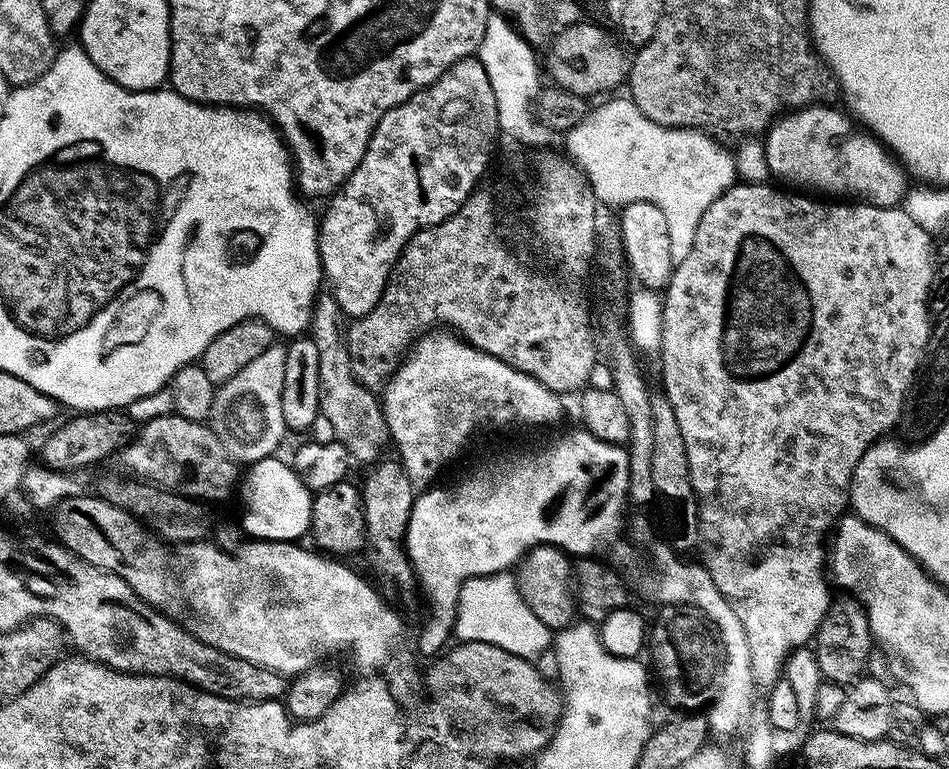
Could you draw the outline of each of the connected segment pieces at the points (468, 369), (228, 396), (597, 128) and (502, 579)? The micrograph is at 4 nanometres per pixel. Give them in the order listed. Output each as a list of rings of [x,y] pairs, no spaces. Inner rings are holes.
[[[432,332],[424,336],[412,348],[404,365],[391,373],[382,392],[382,411],[387,435],[396,443],[395,455],[413,485],[428,486],[451,460],[464,452],[468,439],[479,428],[504,428],[507,424],[552,424],[560,416],[561,397],[530,374],[519,372],[503,364],[496,356],[473,347],[459,335],[448,332]]]
[[[274,342],[269,348],[262,350],[262,354],[254,358],[254,362],[249,362],[245,368],[238,370],[234,378],[217,387],[216,409],[210,417],[210,424],[228,459],[237,466],[249,466],[280,452],[280,443],[289,431],[286,418],[282,418],[282,378],[286,378],[286,347],[283,343]]]
[[[628,96],[612,98],[597,107],[591,107],[578,124],[567,130],[564,139],[565,155],[583,174],[593,199],[599,205],[621,208],[635,201],[648,201],[662,211],[666,219],[673,267],[680,265],[689,254],[702,214],[738,178],[733,153],[720,146],[715,137],[695,128],[664,127],[650,122]]]
[[[495,572],[493,576],[476,576],[466,580],[460,587],[460,600],[456,603],[454,636],[457,641],[477,640],[498,646],[510,654],[518,654],[524,660],[535,661],[536,657],[550,648],[550,630],[530,610],[524,593],[516,587],[516,581],[508,572]]]

